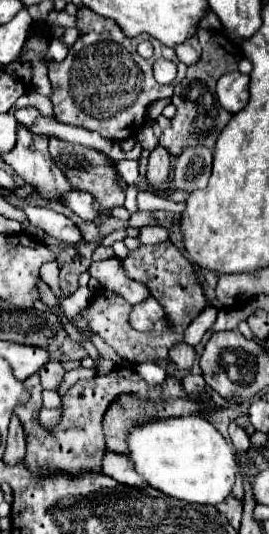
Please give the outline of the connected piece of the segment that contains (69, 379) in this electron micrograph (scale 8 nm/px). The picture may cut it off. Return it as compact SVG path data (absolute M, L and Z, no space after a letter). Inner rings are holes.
M94 365L92 369L78 367L78 369L74 369L74 371L68 371L68 373L64 375L62 385L60 385L60 395L64 395L64 393L68 391L68 387L70 387L70 385L74 385L76 381L80 381L82 377L94 377L94 373L96 373L96 365Z

